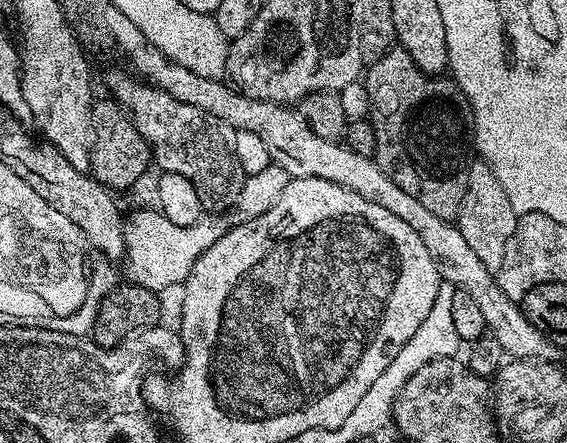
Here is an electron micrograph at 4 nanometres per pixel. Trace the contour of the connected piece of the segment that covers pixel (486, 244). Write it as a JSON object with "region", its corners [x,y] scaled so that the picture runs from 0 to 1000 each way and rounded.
{"region":[[[840,363],[825,381],[825,424],[822,445],[815,454],[815,472],[808,488],[808,510],[815,535],[822,535],[829,562],[850,587],[850,598],[864,614],[877,614],[885,598],[885,578],[892,573],[892,544],[910,515],[914,479],[899,463],[899,445],[892,445],[892,427],[871,400],[864,372],[852,363]]]}

